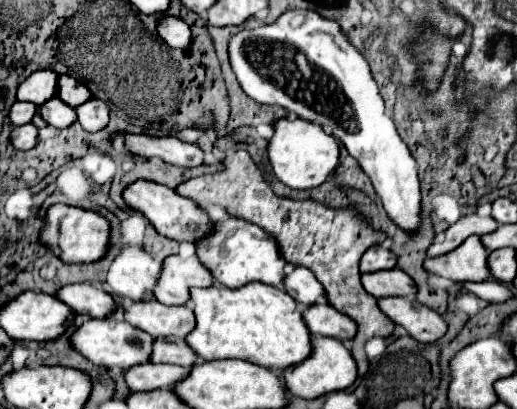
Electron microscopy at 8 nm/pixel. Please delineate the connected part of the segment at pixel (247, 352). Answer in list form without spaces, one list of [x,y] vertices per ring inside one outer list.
[[[250,282],[248,286],[242,286],[240,290],[228,290],[224,286],[192,288],[192,304],[196,314],[196,330],[188,334],[186,342],[192,346],[192,350],[198,354],[200,360],[238,358],[238,360],[246,360],[258,366],[276,368],[284,372],[288,366],[296,366],[312,354],[310,330],[302,318],[302,306],[276,286]]]

